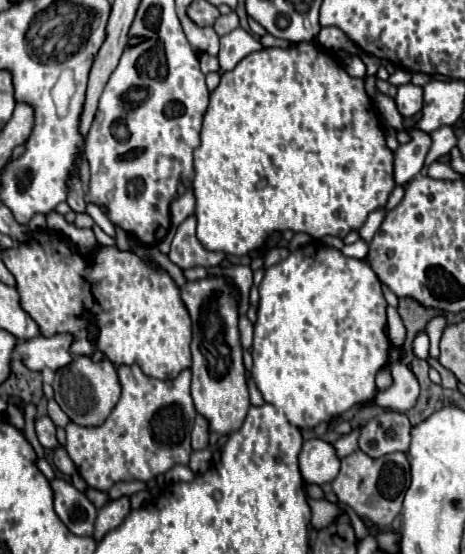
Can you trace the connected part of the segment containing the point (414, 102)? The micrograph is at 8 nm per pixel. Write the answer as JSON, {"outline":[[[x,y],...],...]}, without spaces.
{"outline":[[[413,83],[401,85],[395,95],[395,105],[403,117],[417,115],[423,107],[423,89]]]}

